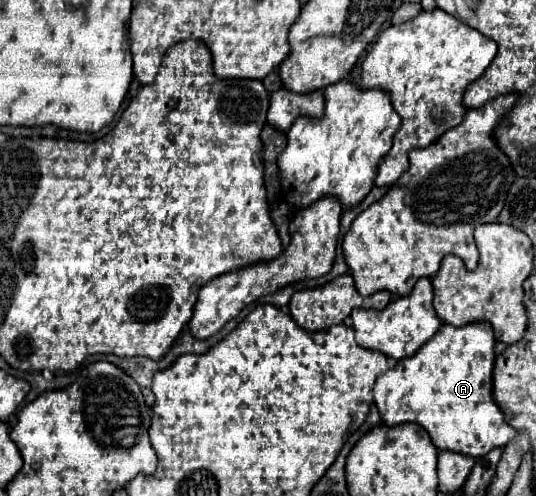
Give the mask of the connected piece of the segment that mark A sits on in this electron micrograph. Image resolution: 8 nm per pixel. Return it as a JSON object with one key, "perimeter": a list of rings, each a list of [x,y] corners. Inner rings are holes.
{"perimeter":[[[470,322],[466,326],[442,324],[436,336],[428,340],[414,356],[400,360],[394,368],[386,370],[378,378],[374,386],[374,400],[380,410],[382,422],[386,426],[396,426],[404,422],[420,424],[428,430],[438,450],[452,450],[468,454],[472,458],[484,456],[492,448],[506,446],[516,436],[516,430],[506,422],[504,412],[492,396],[492,372],[496,362],[494,346],[496,338],[490,322]]]}

